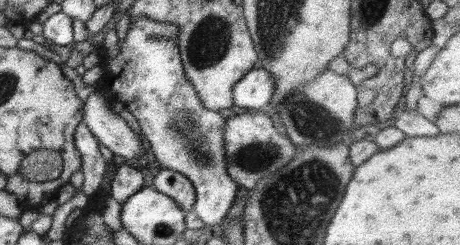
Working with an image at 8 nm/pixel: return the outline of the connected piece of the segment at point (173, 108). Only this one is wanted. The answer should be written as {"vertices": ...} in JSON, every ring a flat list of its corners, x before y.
{"vertices":[[139,17,130,23,128,34,119,46,119,52,110,58,103,50,100,66,104,70,102,89,112,95,114,101,121,101,139,121,140,129,150,142,151,151,162,168,184,175,196,192,196,202,191,210,206,226,214,229,220,226,235,201,240,187,228,176,228,161,224,152,224,126,229,113,206,109,194,86,187,80,176,41,179,29,173,23,164,23]]}

